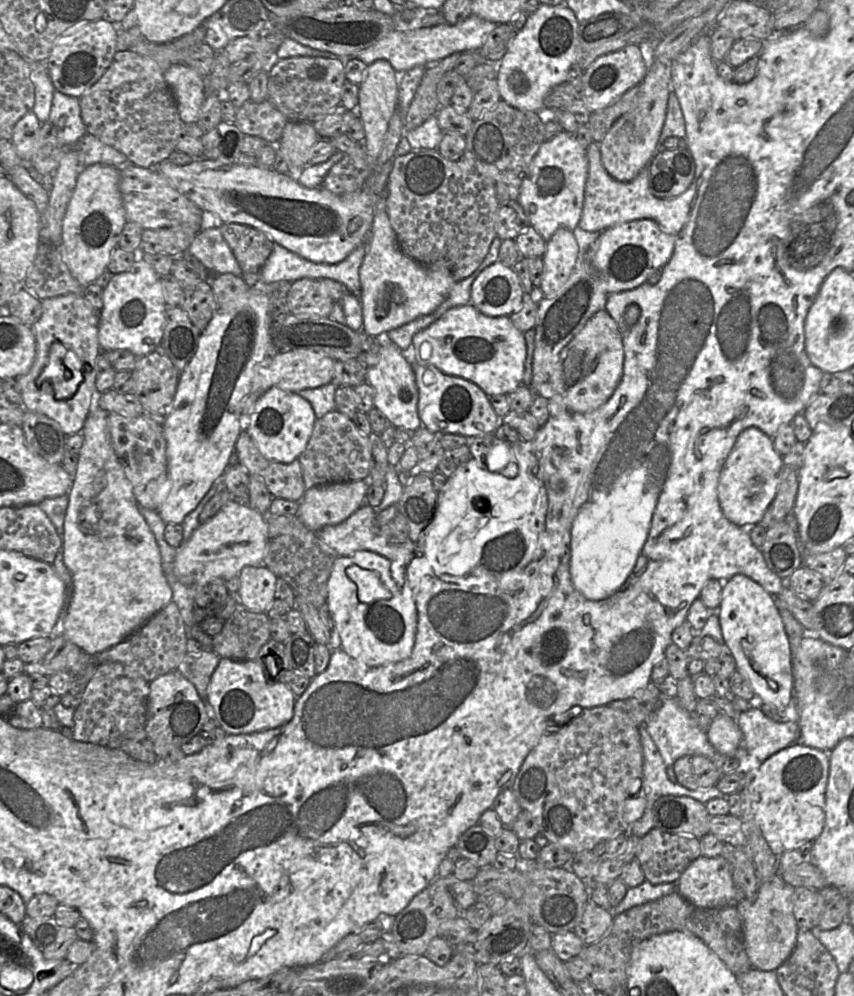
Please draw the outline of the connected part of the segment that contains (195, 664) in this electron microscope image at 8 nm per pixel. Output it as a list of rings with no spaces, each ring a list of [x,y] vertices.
[[[204,651],[200,657],[186,654],[176,671],[191,682],[199,696],[206,701],[210,679],[220,659],[213,651]]]

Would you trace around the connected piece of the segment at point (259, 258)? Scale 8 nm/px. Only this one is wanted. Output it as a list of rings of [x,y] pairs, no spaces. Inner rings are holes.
[[[223,223],[220,232],[250,287],[258,283],[259,271],[272,252],[274,242],[261,231],[238,223]]]

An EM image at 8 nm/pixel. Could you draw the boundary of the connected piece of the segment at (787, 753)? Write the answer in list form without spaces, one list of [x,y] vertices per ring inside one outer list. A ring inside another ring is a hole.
[[[794,743],[757,763],[754,778],[749,785],[754,817],[772,852],[780,857],[782,852],[793,850],[807,842],[814,842],[825,824],[826,787],[829,776],[829,752]]]

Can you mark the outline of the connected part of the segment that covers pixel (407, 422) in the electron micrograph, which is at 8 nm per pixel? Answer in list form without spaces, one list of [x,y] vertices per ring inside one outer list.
[[[387,333],[376,337],[381,343],[379,360],[368,367],[366,373],[366,382],[374,389],[374,407],[384,414],[390,425],[412,433],[422,426],[417,411],[419,393],[412,365],[405,359],[402,351],[389,340]]]

